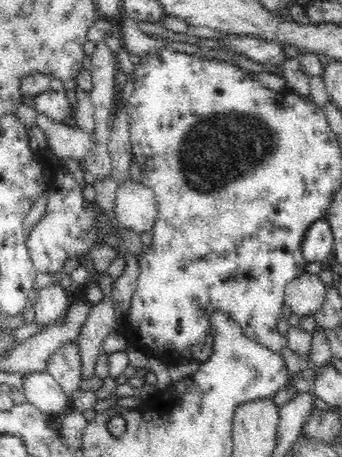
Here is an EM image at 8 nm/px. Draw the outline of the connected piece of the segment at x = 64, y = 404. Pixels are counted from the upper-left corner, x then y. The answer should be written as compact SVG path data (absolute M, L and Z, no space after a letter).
M47 371L25 375L22 385L27 402L44 414L67 413L73 408L72 397L63 393Z

